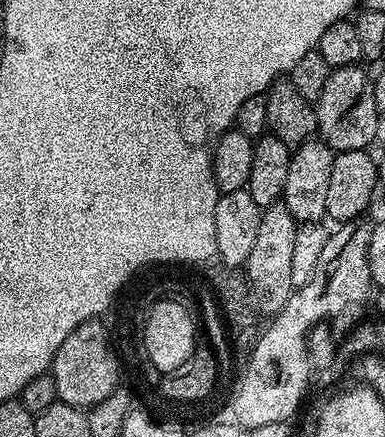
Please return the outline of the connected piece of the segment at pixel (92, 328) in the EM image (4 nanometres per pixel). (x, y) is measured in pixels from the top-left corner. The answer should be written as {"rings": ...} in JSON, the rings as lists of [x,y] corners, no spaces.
{"rings":[[[92,320],[83,322],[57,348],[55,357],[49,363],[51,378],[55,381],[55,390],[58,401],[77,406],[90,408],[101,404],[120,385],[119,358],[111,347],[111,338],[102,326],[102,321]]]}

